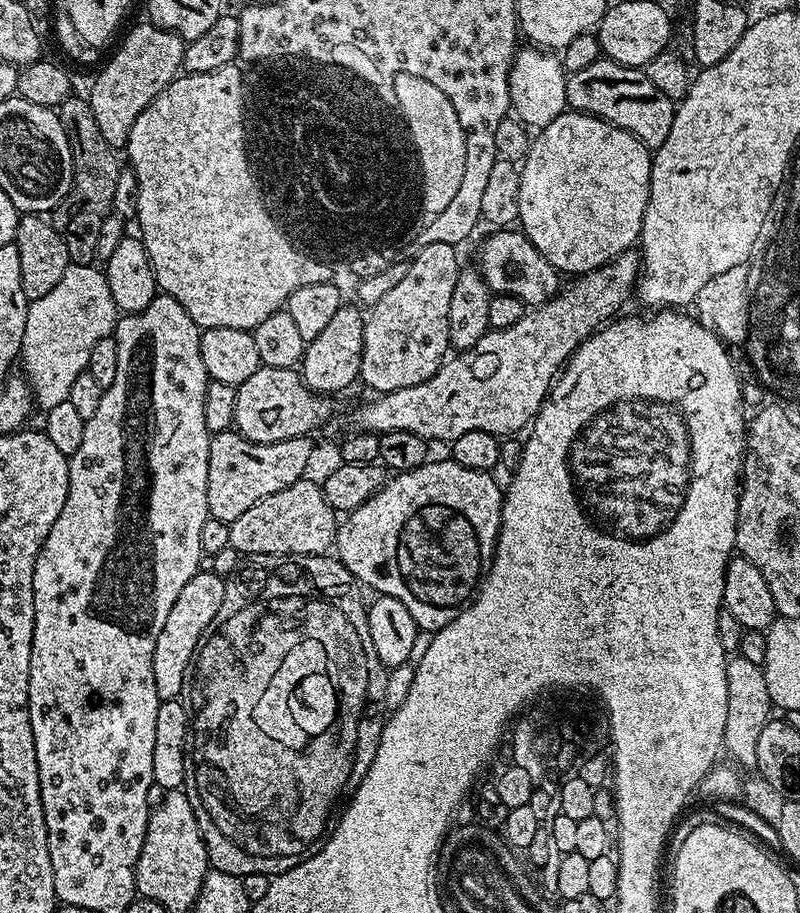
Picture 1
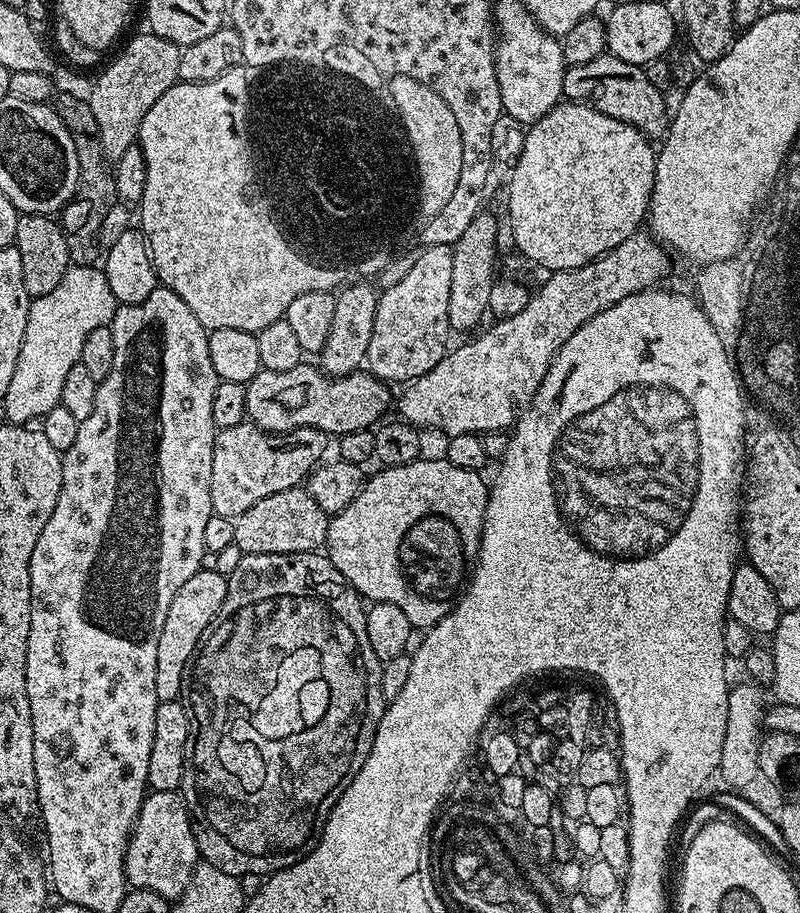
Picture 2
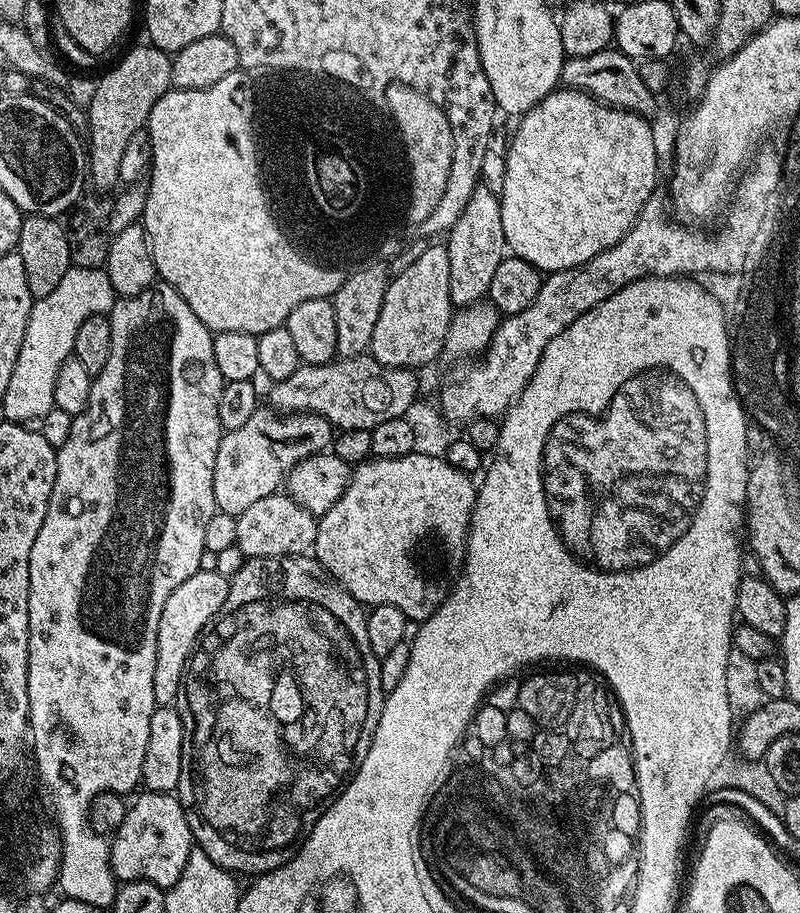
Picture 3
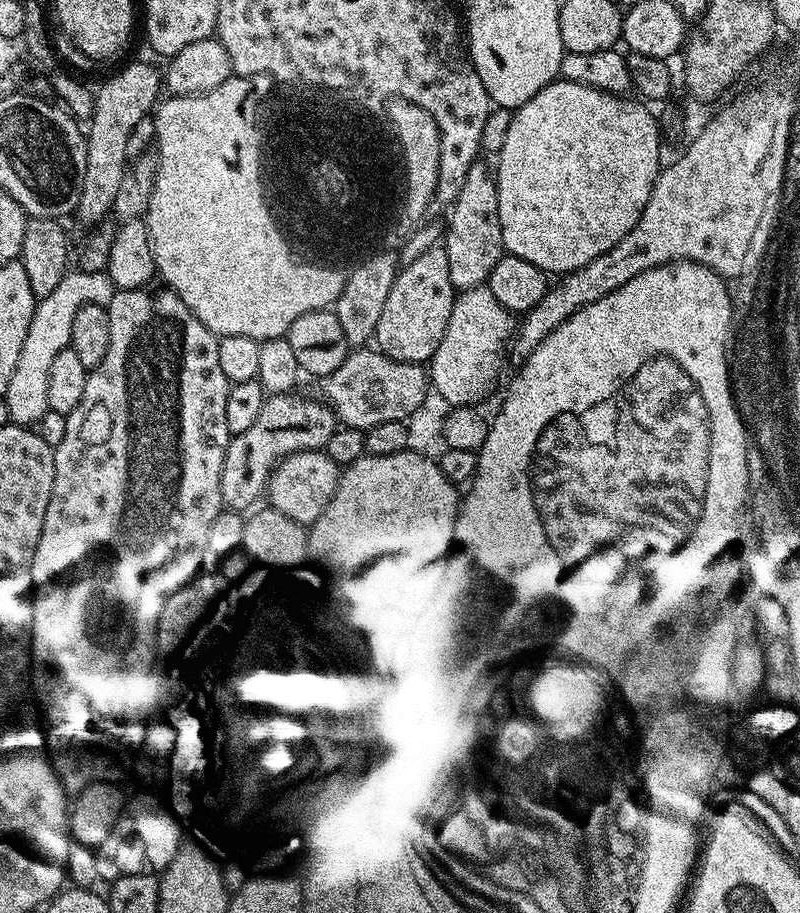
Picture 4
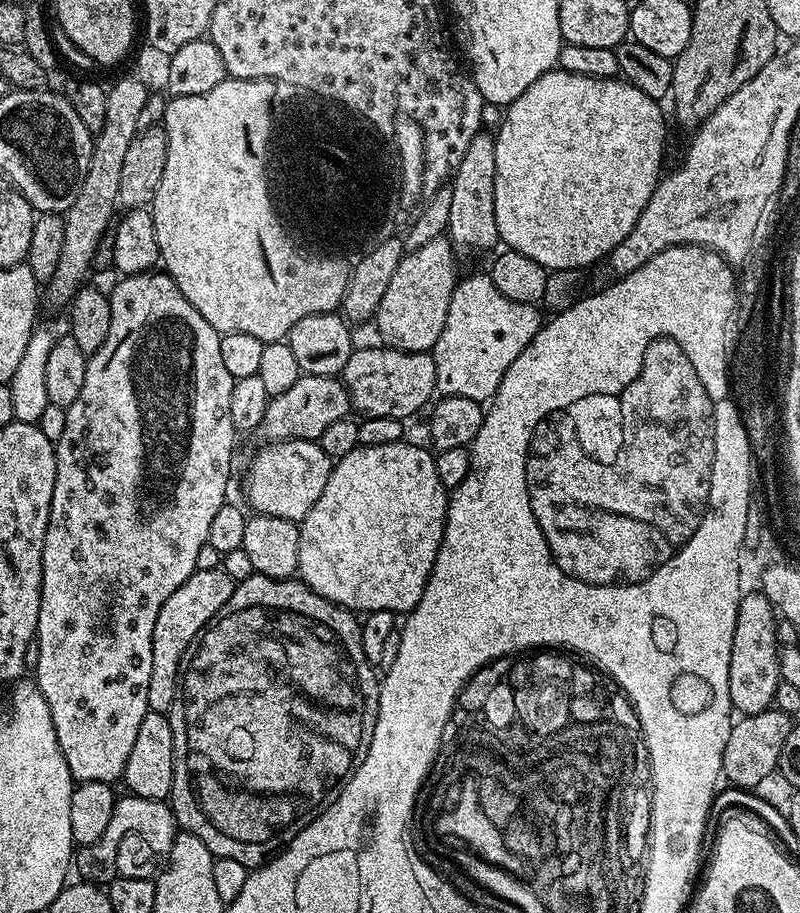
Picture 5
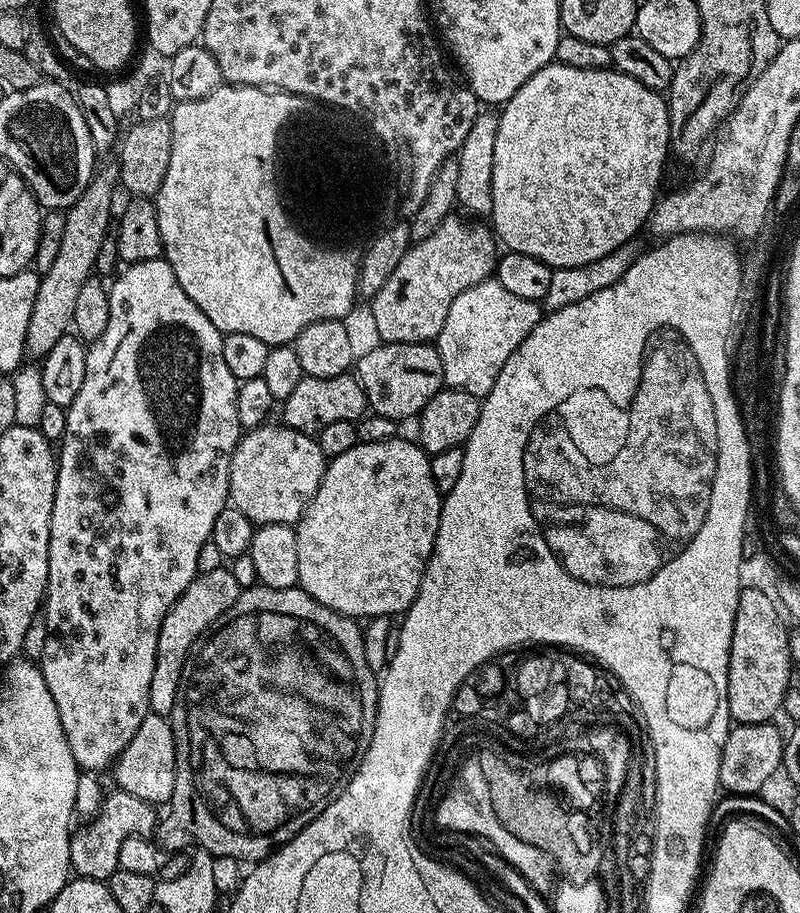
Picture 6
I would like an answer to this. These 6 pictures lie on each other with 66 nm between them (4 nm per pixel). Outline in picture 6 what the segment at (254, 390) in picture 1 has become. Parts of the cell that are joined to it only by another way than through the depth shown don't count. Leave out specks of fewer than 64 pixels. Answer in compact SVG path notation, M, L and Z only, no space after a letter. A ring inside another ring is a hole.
M435 343L427 344L385 344L359 353L354 364L354 375L360 381L368 399L369 409L375 415L385 416L401 422L411 416L419 417L421 410L445 387L442 360Z

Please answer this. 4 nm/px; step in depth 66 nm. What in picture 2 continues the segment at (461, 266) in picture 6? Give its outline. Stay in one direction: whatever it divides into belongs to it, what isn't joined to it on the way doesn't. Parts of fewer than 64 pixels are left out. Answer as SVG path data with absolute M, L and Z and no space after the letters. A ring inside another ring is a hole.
M430 244L424 253L416 256L414 266L394 286L379 293L378 310L374 314L374 334L370 334L370 350L366 361L367 371L389 385L407 385L417 380L422 374L434 370L440 359L449 351L447 344L450 329L448 311L450 310L450 273L454 258L451 247L447 244Z

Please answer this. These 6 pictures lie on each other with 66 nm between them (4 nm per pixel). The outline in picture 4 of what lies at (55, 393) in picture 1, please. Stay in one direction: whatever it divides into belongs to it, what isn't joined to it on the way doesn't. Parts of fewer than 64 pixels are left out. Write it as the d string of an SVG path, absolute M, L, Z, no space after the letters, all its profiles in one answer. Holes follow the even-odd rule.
M70 270L64 275L62 282L58 282L57 288L37 303L30 318L30 330L26 330L26 342L22 345L14 374L10 378L10 386L6 386L6 394L2 397L11 423L21 426L39 425L42 414L49 412L46 389L50 379L50 366L54 363L55 356L70 345L74 314L78 314L84 304L106 306L117 290L107 272Z

